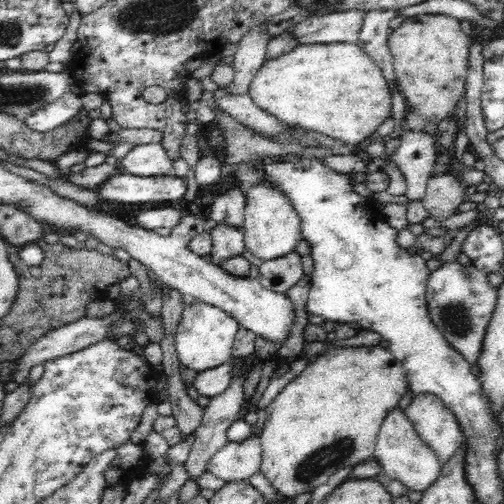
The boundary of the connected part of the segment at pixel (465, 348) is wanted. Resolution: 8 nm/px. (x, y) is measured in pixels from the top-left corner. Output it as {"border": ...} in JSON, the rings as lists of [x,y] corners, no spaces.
{"border":[[[448,261],[438,270],[431,271],[425,299],[432,323],[448,344],[470,364],[476,364],[497,301],[497,288],[490,284],[487,273],[474,265]]]}

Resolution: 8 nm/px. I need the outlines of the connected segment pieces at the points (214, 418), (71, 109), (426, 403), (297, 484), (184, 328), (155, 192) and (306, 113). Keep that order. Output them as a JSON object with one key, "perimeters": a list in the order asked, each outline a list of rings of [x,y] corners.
{"perimeters":[[[[236,373],[231,380],[230,386],[225,392],[218,396],[212,397],[204,408],[204,414],[200,426],[194,432],[194,444],[192,450],[185,460],[185,468],[188,471],[188,480],[179,489],[179,502],[184,502],[184,498],[193,498],[194,495],[200,494],[203,488],[198,485],[198,477],[206,472],[206,466],[210,458],[220,450],[227,442],[227,428],[237,420],[237,414],[244,406],[244,384],[245,378],[242,373]]],[[[68,90],[61,98],[46,107],[41,107],[24,118],[25,124],[36,132],[55,130],[68,122],[84,109],[84,104],[76,90]]],[[[430,393],[413,395],[405,413],[418,436],[436,453],[441,466],[463,444],[457,417],[440,397]]],[[[379,345],[326,348],[265,408],[267,419],[259,436],[262,447],[259,472],[281,496],[295,498],[298,494],[312,492],[317,486],[322,486],[340,468],[372,458],[380,425],[387,412],[398,407],[408,387],[403,364],[388,349]]],[[[198,300],[186,303],[175,335],[175,349],[179,364],[199,373],[230,362],[232,348],[234,348],[232,344],[239,328],[240,324],[237,320],[220,310],[220,307]]],[[[120,173],[98,186],[98,195],[104,200],[124,204],[170,202],[191,195],[193,184],[187,184],[176,174],[162,177],[140,177]]],[[[355,43],[299,44],[276,60],[265,60],[261,70],[254,76],[248,94],[256,106],[276,116],[286,125],[312,130],[313,133],[346,144],[358,144],[366,140],[390,116],[390,90],[382,70]]]]}

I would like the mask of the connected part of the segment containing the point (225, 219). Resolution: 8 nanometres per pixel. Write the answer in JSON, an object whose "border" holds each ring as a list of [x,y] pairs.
{"border":[[[233,187],[226,190],[226,194],[216,196],[214,202],[209,207],[209,218],[215,220],[217,224],[227,224],[238,230],[243,230],[244,209],[246,206],[246,194],[244,190]]]}

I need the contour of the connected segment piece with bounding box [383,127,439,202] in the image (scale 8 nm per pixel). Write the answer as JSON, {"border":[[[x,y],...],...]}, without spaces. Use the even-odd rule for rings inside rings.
{"border":[[[411,127],[403,132],[400,144],[392,156],[383,155],[383,162],[394,161],[400,167],[407,183],[406,198],[409,202],[420,201],[427,192],[438,156],[436,135],[413,130]]]}

